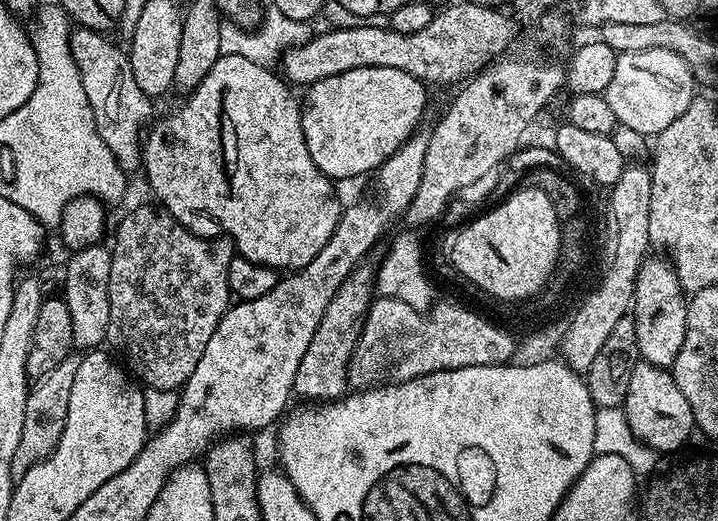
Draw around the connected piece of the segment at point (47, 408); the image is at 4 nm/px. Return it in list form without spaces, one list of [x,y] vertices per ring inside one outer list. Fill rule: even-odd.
[[[69,354],[63,360],[43,369],[40,376],[31,381],[26,398],[26,414],[22,418],[22,438],[18,441],[18,450],[14,450],[12,475],[19,478],[26,474],[36,463],[46,459],[58,446],[66,426],[69,409],[70,390],[73,389],[74,376],[78,371],[81,357]]]

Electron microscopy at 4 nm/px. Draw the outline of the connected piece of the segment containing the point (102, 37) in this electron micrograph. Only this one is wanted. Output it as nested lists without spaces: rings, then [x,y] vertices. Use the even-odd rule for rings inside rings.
[[[76,26],[70,32],[70,50],[82,74],[86,98],[90,98],[90,106],[94,110],[94,126],[98,126],[98,134],[102,134],[102,142],[110,146],[110,154],[114,154],[118,166],[132,174],[142,164],[142,137],[149,123],[153,101],[138,87],[127,51],[111,44],[108,39],[105,33]]]

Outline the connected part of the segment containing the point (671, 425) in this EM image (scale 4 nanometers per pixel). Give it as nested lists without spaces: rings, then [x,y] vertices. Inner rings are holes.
[[[637,363],[630,374],[630,390],[626,390],[622,407],[630,430],[634,430],[636,437],[657,454],[678,451],[687,442],[688,435],[694,432],[690,402],[686,402],[686,394],[678,390],[678,382],[669,369]]]

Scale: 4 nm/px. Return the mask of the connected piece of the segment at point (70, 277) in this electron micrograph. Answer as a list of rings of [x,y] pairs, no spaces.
[[[103,243],[85,248],[75,249],[72,256],[66,260],[66,282],[62,289],[62,298],[66,302],[66,310],[70,310],[70,318],[74,322],[73,345],[77,349],[99,349],[107,341],[110,326],[110,262],[112,261],[111,247]]]

